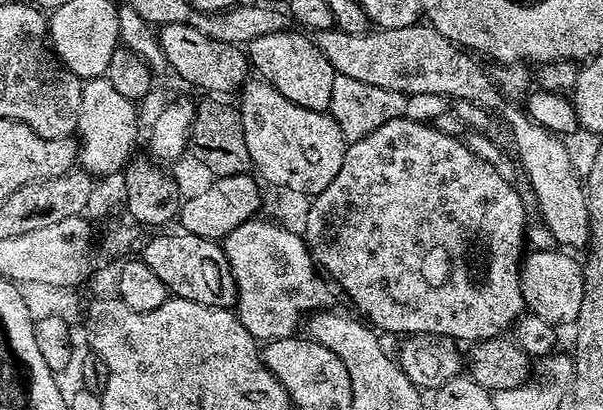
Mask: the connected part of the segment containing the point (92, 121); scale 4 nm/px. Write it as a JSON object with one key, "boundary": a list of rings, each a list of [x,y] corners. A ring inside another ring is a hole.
{"boundary":[[[104,76],[82,83],[76,135],[79,137],[79,164],[84,171],[94,178],[120,173],[137,144],[137,130],[139,123],[134,101],[123,98]]]}

